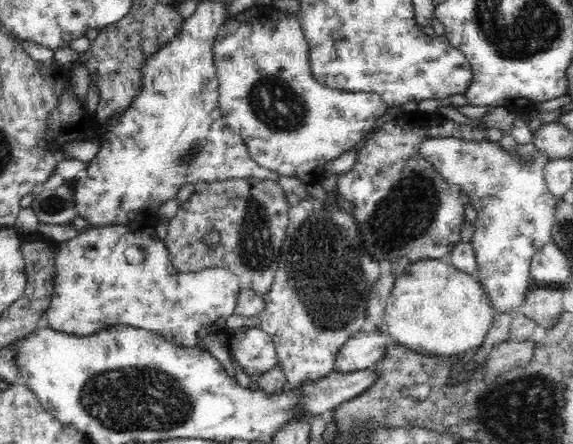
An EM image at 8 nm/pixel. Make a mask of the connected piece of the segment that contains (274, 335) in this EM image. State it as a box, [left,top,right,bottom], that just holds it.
[225,196,380,390]

